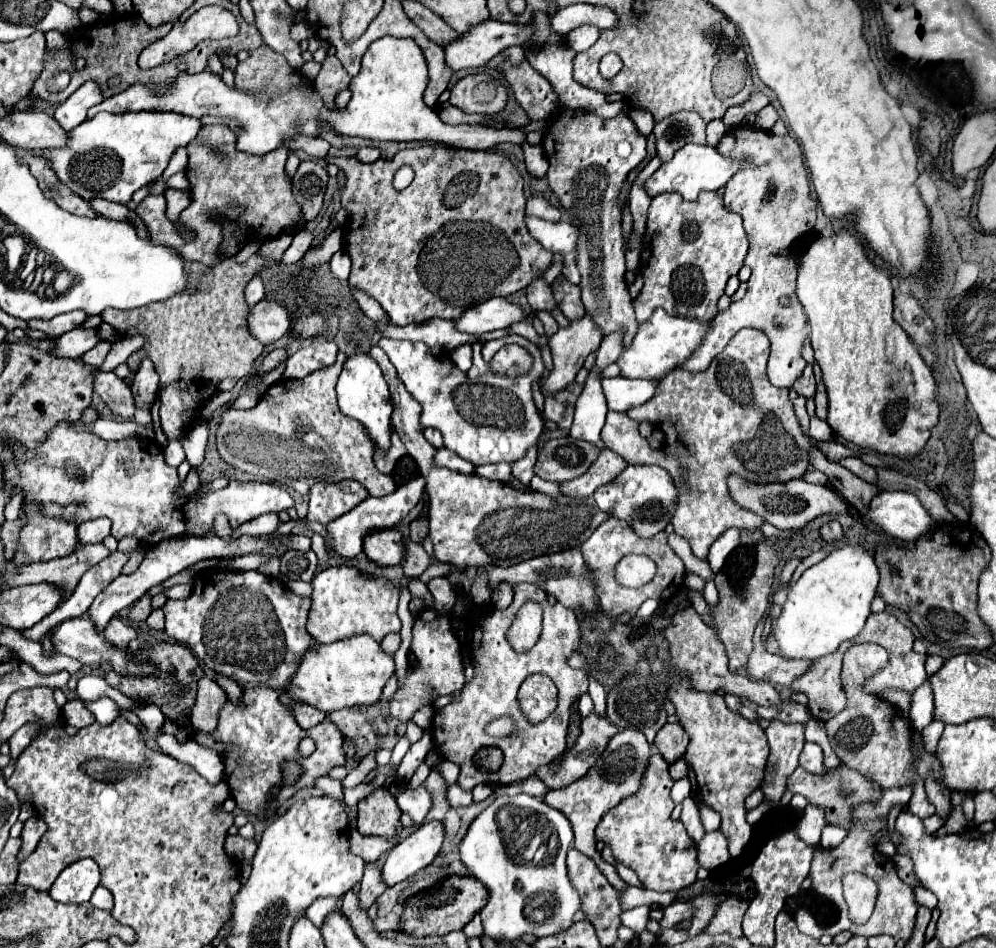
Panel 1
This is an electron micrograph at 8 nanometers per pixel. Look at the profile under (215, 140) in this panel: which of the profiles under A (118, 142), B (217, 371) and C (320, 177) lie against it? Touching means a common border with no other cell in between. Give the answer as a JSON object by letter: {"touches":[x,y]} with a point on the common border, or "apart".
{"A":{"touches":[195,137]},"B":{"touches":[203,263]},"C":{"touches":[293,195]}}

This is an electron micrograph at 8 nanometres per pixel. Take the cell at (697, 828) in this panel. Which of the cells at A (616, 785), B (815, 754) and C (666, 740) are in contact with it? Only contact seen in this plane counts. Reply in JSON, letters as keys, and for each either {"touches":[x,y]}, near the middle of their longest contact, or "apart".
{"A":"apart","B":"apart","C":"apart"}

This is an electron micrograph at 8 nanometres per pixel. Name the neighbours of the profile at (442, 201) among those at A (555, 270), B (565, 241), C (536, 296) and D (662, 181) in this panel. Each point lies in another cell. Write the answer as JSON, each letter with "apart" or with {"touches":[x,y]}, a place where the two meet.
{"A":{"touches":[550,264]},"B":{"touches":[535,238]},"C":{"touches":[533,279]},"D":"apart"}

